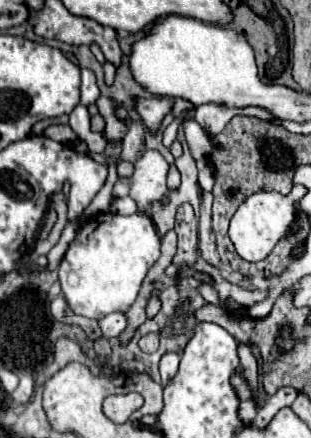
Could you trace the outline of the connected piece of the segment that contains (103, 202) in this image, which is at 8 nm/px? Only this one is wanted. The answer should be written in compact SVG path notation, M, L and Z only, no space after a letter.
M111 162L107 168L109 168L109 176L107 176L103 188L97 192L97 196L93 198L93 202L85 210L85 214L89 218L91 216L97 216L101 212L107 212L109 206L111 206L111 190L113 190L113 184L117 182L117 162Z

